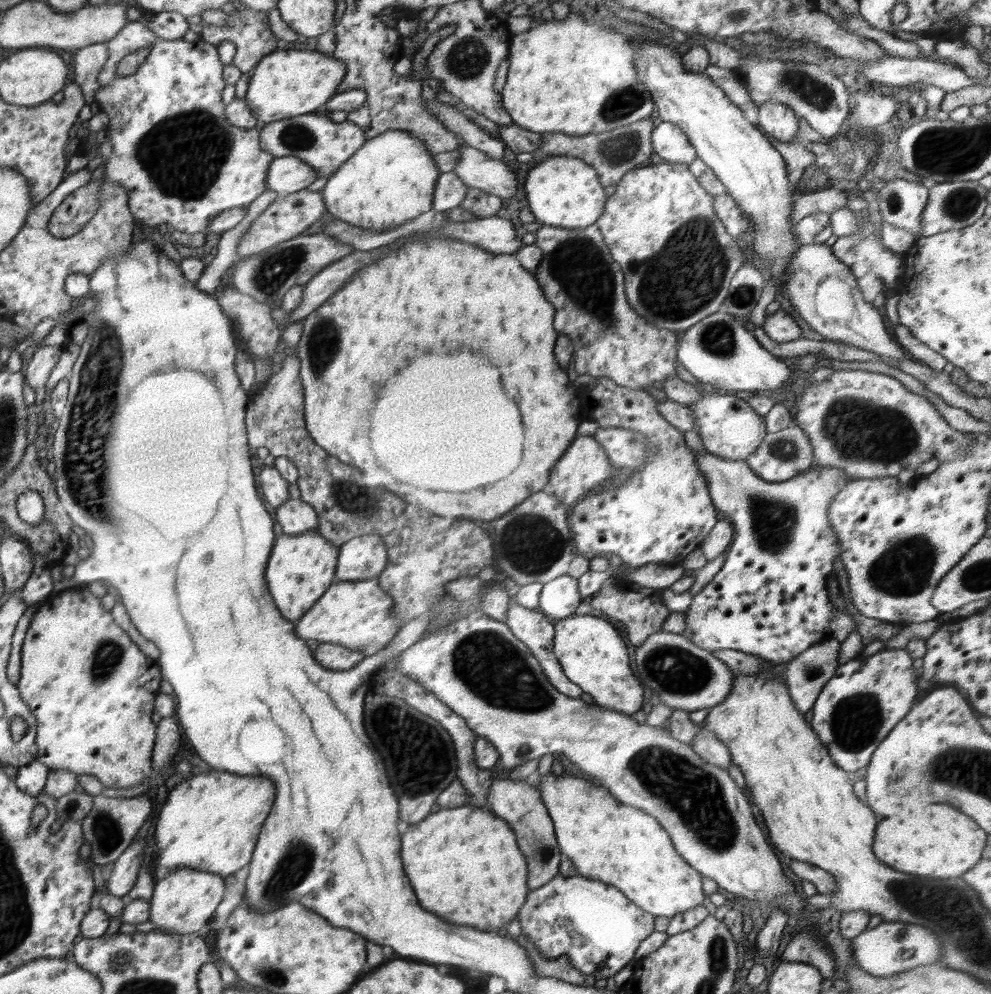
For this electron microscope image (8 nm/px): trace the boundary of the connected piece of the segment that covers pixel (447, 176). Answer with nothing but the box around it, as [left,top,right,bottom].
[431,170,469,212]

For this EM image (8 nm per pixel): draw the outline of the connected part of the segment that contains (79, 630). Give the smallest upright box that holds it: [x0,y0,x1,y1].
[18,588,163,789]

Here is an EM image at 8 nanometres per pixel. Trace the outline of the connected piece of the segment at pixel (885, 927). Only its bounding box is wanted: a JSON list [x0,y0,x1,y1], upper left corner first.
[851,922,942,976]

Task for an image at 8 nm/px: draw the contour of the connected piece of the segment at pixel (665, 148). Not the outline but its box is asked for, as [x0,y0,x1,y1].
[651,121,696,165]

